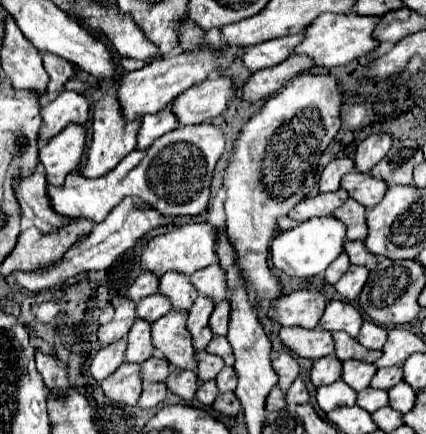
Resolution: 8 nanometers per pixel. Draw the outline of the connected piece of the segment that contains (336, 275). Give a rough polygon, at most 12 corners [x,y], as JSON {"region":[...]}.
{"region":[[343,252],[325,270],[325,280],[335,284],[351,266]]}

